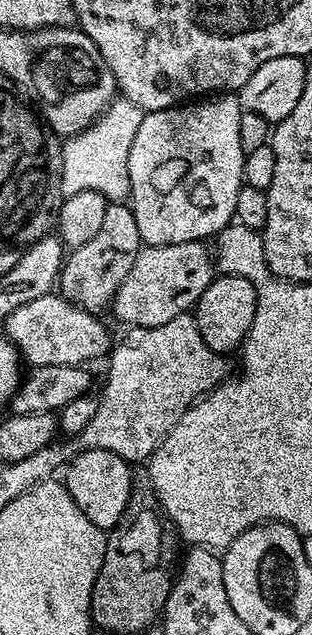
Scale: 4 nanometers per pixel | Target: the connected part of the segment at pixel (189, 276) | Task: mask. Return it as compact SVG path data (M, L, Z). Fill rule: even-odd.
M199 240L181 242L179 245L146 245L139 248L130 263L130 269L112 294L115 315L126 324L126 327L147 329L160 327L160 323L168 323L168 319L176 319L176 315L185 313L197 305L200 295L209 287L212 280L212 259L204 246L206 245Z

